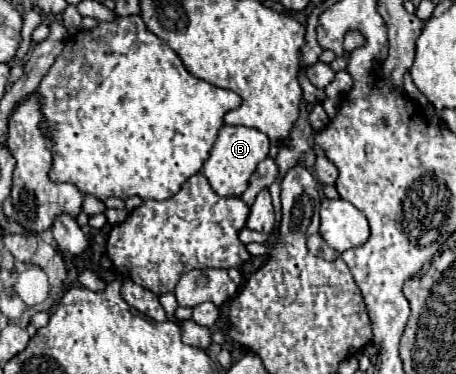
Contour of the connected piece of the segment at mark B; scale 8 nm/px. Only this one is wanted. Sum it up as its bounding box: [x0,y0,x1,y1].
[203,126,271,196]

